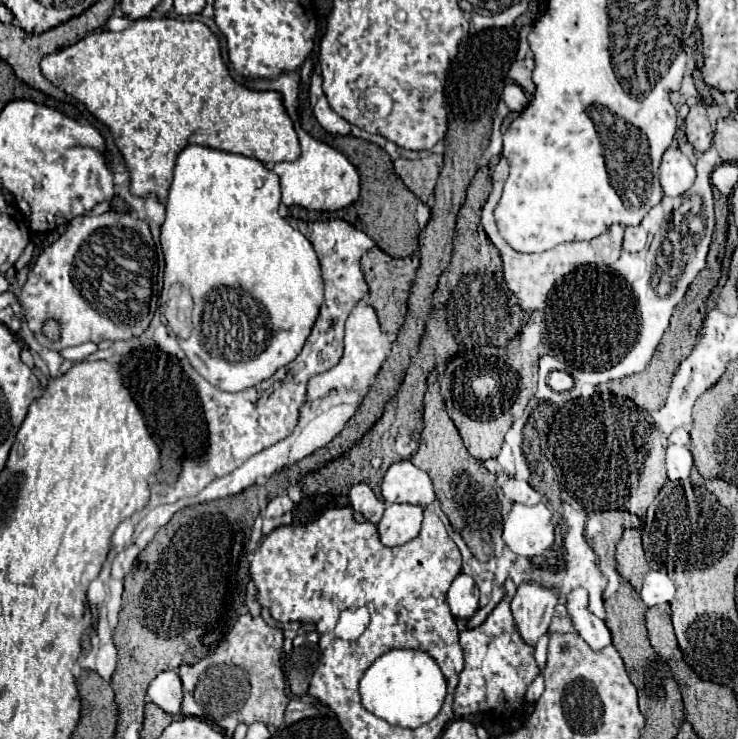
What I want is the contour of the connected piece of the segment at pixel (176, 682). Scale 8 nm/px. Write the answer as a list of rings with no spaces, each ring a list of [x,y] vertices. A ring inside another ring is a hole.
[[[162,671],[148,687],[148,699],[170,715],[180,715],[182,683],[176,671]]]

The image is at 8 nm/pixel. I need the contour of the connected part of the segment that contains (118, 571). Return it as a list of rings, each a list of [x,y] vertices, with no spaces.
[[[130,545],[122,553],[118,553],[112,563],[112,577],[124,577],[132,569],[132,563],[138,553],[140,553],[140,549],[136,545]]]

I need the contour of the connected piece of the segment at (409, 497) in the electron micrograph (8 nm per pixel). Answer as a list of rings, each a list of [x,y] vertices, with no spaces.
[[[398,461],[386,471],[382,497],[386,503],[420,505],[422,509],[436,499],[428,473],[414,467],[410,461]]]

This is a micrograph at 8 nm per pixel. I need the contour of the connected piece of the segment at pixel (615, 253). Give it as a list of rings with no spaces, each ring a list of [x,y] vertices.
[[[502,157],[498,161],[498,165],[492,171],[492,193],[482,209],[482,227],[486,231],[486,235],[490,237],[490,241],[498,247],[502,261],[504,261],[504,279],[506,285],[514,297],[514,301],[524,309],[524,311],[532,311],[532,309],[540,309],[546,303],[548,293],[552,291],[554,283],[558,277],[574,271],[580,265],[612,265],[614,261],[618,261],[622,250],[622,242],[624,235],[624,227],[622,225],[612,225],[606,233],[602,233],[592,239],[592,241],[564,241],[558,247],[550,249],[550,251],[542,251],[542,253],[518,253],[514,249],[510,249],[510,245],[506,245],[506,241],[500,237],[498,229],[496,229],[496,221],[494,221],[494,209],[500,201],[502,195],[502,187],[504,181],[508,177],[508,161]]]

